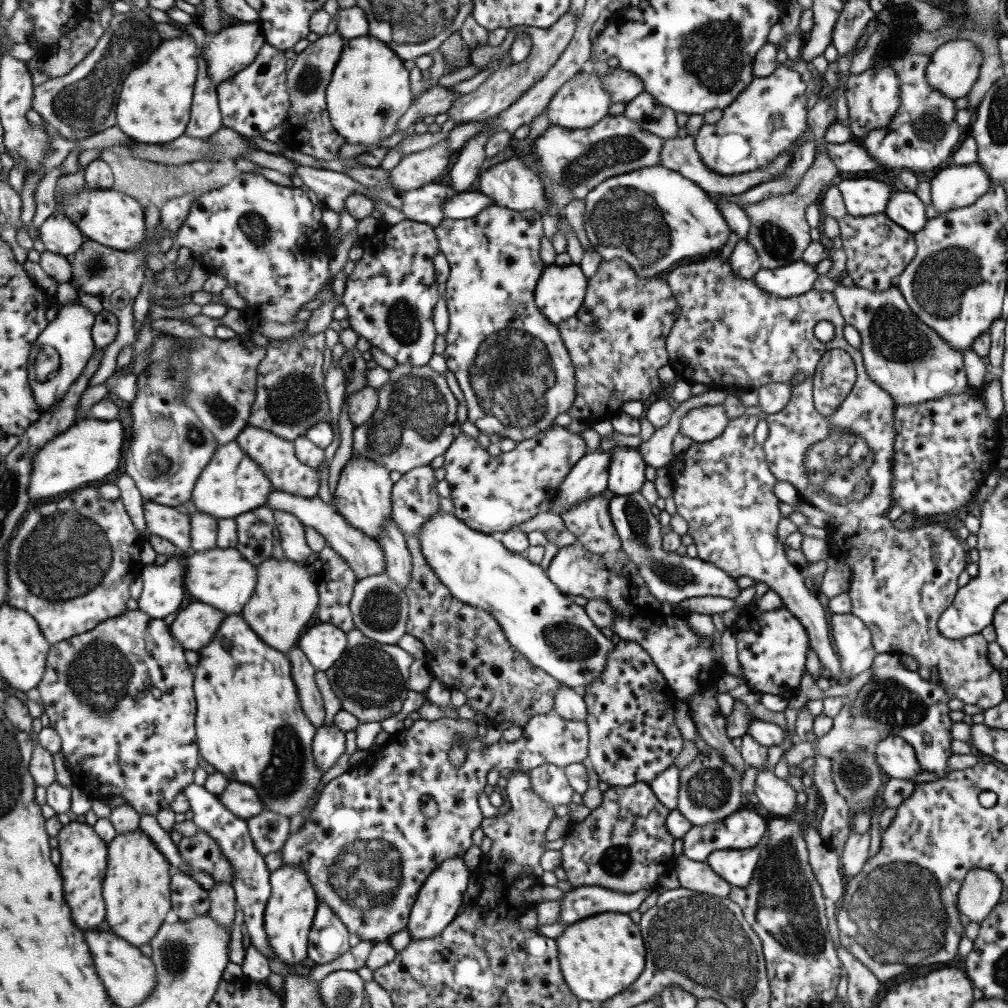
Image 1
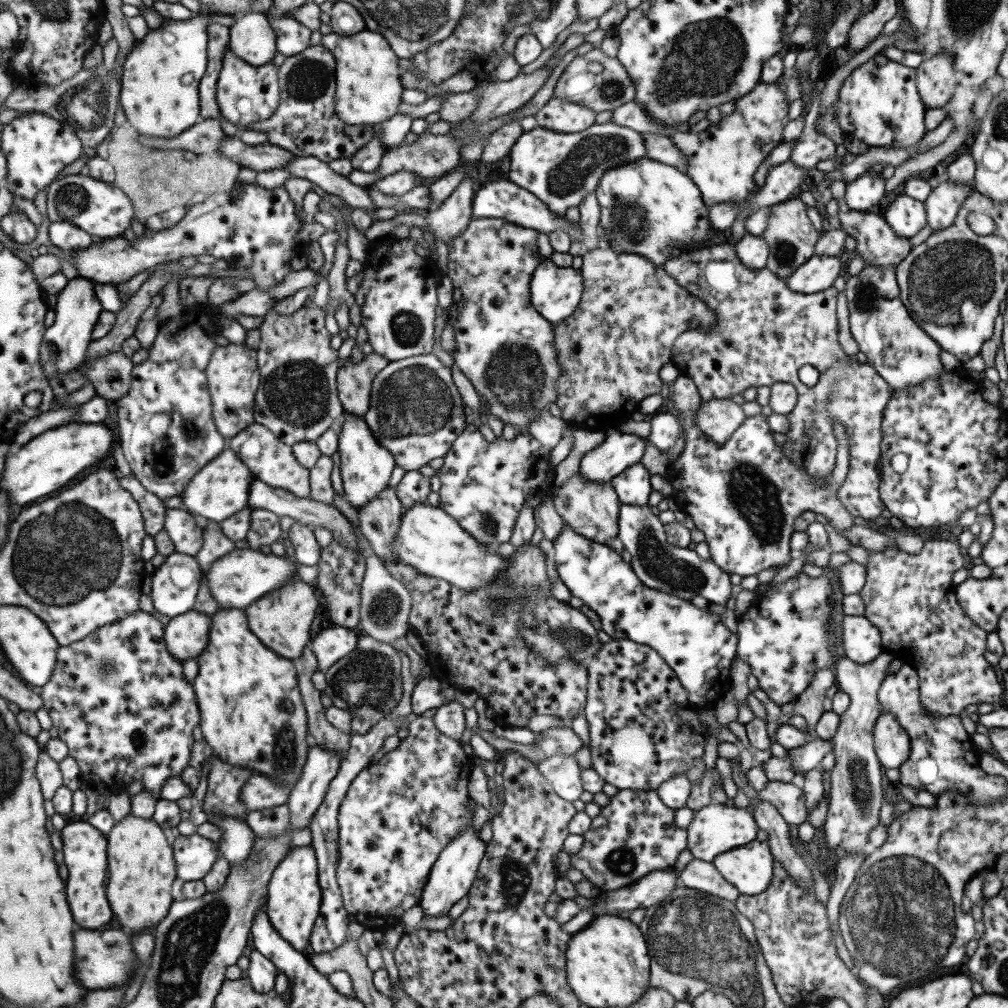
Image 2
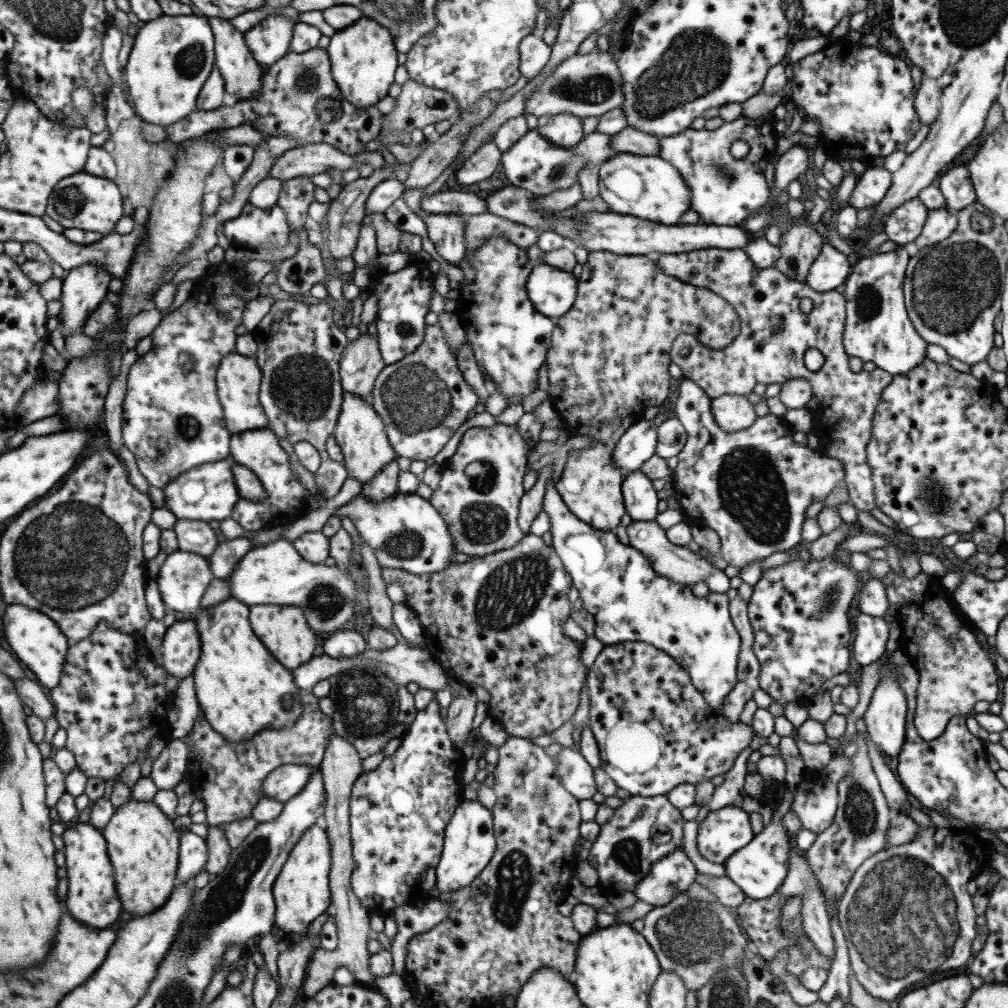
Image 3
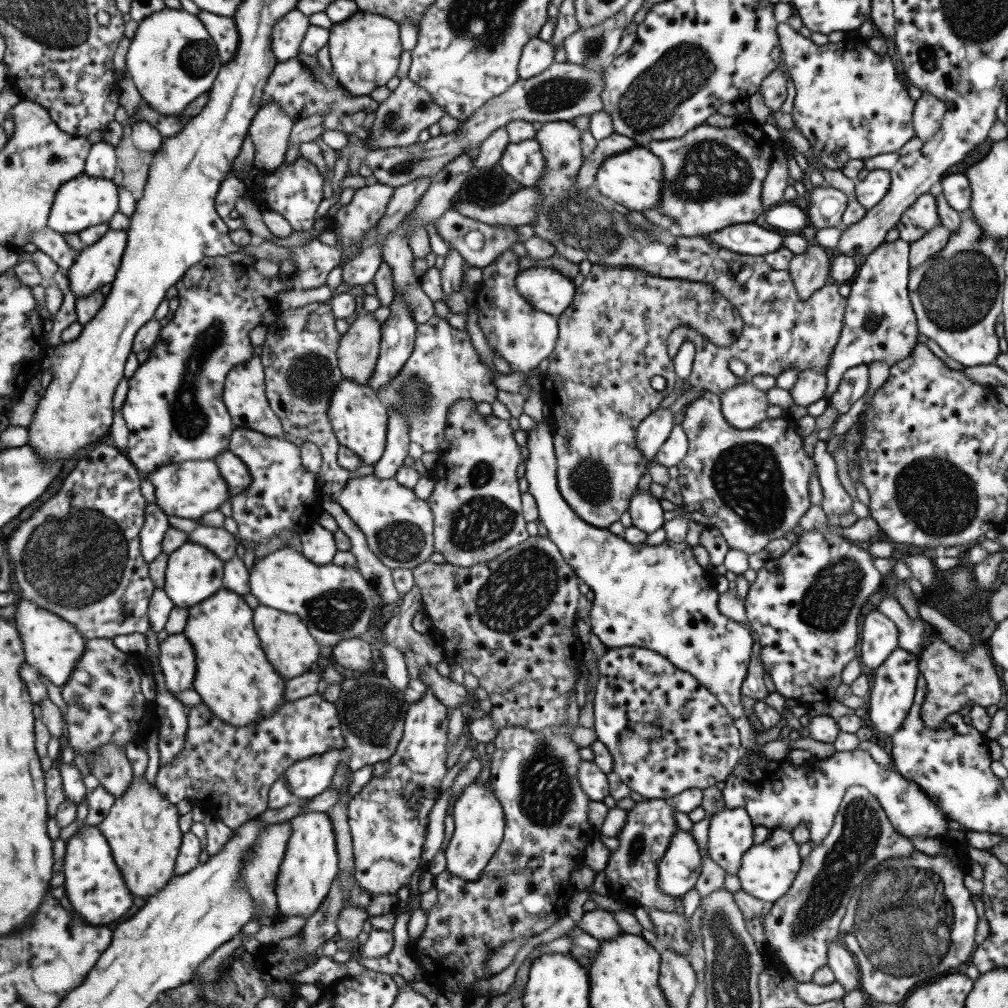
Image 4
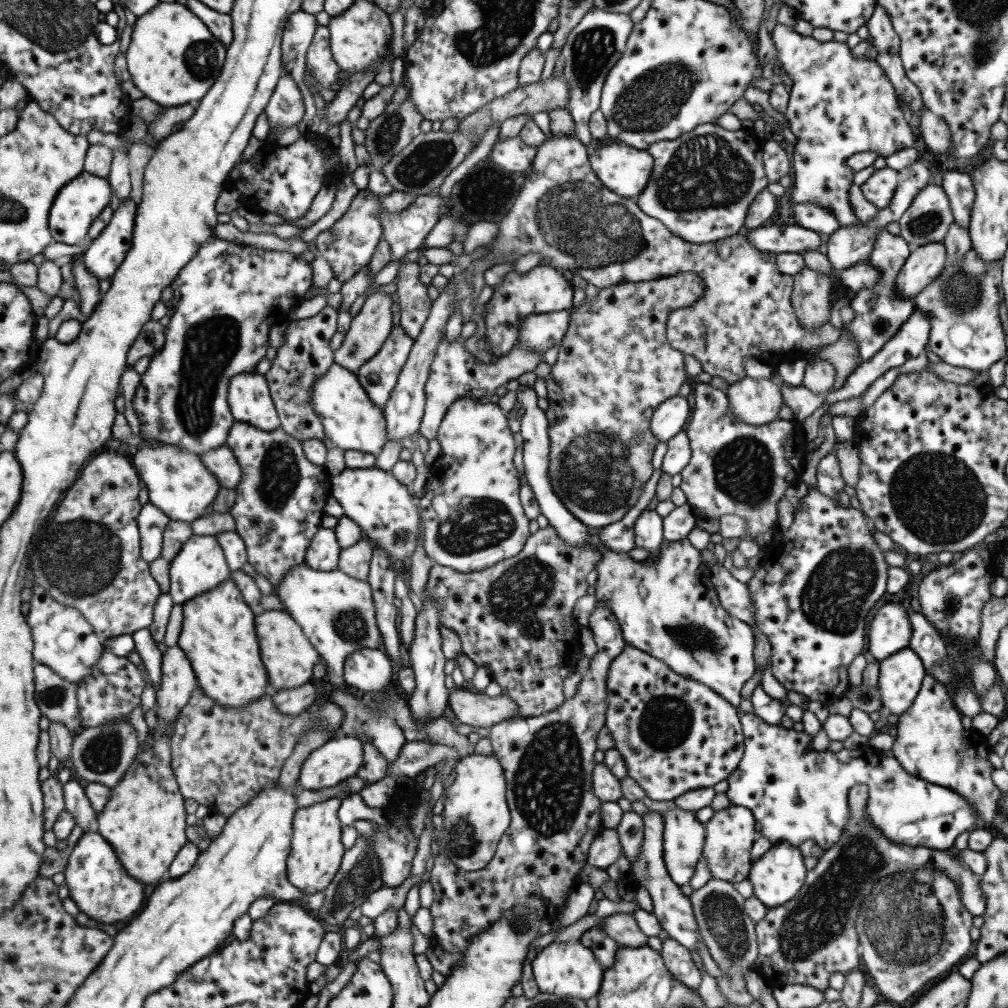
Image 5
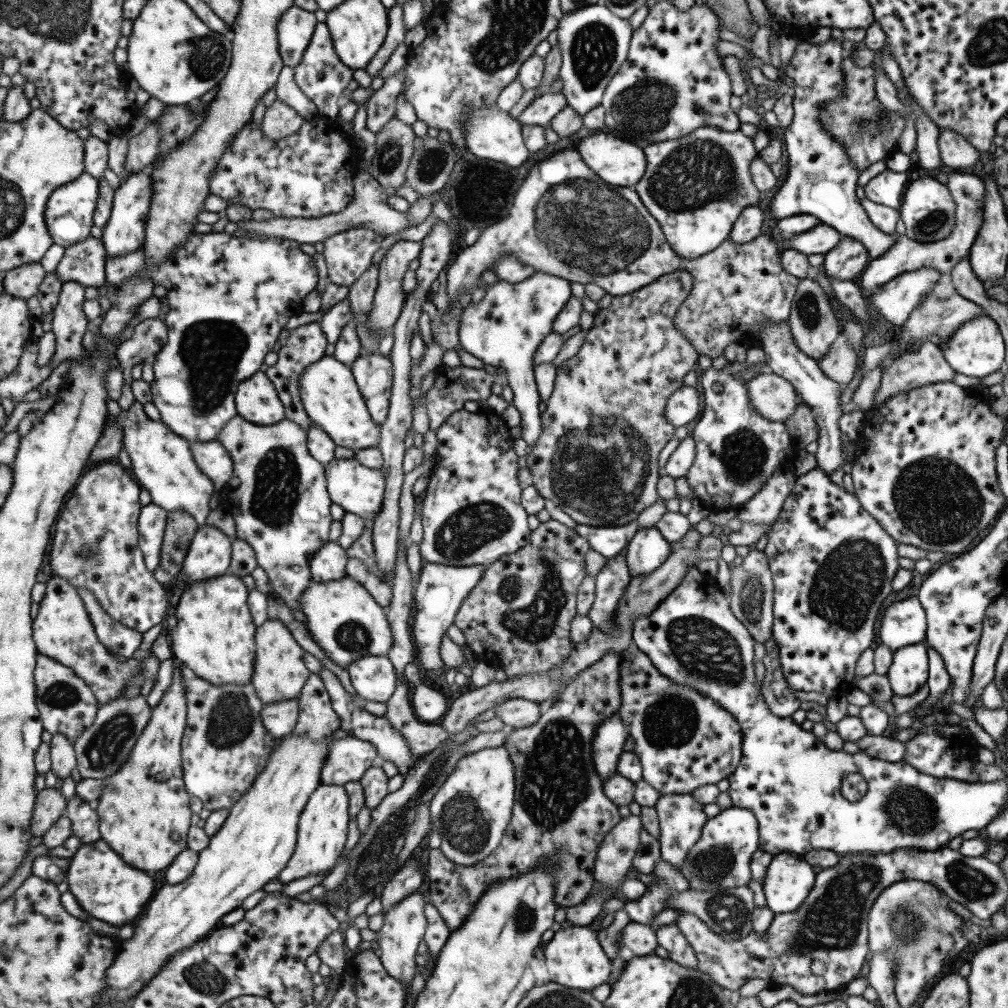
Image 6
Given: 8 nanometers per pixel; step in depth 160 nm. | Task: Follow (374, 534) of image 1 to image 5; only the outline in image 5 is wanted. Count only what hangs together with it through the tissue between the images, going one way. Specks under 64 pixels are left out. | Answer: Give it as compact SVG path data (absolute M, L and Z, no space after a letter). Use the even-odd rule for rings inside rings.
M333 363L310 388L312 407L320 418L325 436L344 451L359 451L377 455L386 441L385 419L361 388L354 373Z

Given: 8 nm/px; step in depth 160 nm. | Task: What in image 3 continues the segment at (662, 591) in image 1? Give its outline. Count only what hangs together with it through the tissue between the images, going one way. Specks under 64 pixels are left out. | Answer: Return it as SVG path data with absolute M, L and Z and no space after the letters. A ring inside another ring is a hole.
M631 520L625 530L629 538L629 546L648 558L655 575L689 587L693 587L697 581L703 581L707 585L708 592L717 594L723 594L726 590L729 590L729 578L725 576L722 570L718 570L712 564L709 564L705 558L700 557L697 553L694 554L685 546L677 547L675 544L669 543L665 532L654 520L645 522Z

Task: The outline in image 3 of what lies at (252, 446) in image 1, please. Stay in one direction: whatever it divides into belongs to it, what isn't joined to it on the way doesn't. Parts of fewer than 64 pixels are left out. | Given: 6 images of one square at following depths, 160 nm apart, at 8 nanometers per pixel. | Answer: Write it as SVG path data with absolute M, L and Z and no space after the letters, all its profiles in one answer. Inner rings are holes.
M269 428L246 430L231 435L231 453L229 456L259 479L266 498L263 501L249 501L240 498L233 507L231 518L245 531L265 531L273 526L290 526L298 518L307 514L305 487L298 481L290 467L288 452L281 446L276 434Z

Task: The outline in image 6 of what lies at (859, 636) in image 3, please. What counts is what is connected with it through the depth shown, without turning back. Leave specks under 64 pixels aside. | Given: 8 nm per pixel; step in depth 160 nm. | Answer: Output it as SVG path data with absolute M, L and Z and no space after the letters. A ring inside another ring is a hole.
M917 597L894 601L882 611L877 638L891 653L924 641L925 615Z

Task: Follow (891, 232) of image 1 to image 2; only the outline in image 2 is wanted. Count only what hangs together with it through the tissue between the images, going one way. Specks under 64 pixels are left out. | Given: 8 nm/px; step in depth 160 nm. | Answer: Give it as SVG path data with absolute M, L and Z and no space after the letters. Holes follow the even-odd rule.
M843 200L836 203L838 205L837 216L840 227L845 231L847 236L855 239L853 253L861 256L864 266L880 266L880 268L896 266L896 264L899 264L909 254L909 239L897 236L889 228L884 216L876 213L851 210L847 208Z

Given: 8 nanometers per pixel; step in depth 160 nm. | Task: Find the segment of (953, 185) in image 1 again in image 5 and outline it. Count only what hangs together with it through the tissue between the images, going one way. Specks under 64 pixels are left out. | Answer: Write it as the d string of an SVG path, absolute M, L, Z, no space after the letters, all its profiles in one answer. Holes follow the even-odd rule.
M942 241L911 248L896 276L896 295L905 297L915 309L913 297L941 272L945 261L946 250Z

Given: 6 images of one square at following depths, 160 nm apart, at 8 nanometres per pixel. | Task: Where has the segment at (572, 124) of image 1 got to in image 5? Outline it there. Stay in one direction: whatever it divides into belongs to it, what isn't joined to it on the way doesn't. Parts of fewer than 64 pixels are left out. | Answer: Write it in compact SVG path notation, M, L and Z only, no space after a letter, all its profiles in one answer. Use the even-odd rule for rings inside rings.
M553 135L552 138L547 138L539 146L536 146L535 158L531 162L531 167L527 171L527 178L521 186L521 190L517 193L517 196L513 199L511 208L507 211L507 214L499 221L498 231L495 238L485 245L490 245L489 253L485 255L485 258L491 259L498 256L508 256L513 253L516 259L523 256L528 252L538 252L543 260L549 260L550 267L562 272L562 268L567 268L571 272L576 272L579 276L593 284L597 288L603 288L609 285L616 285L617 283L624 282L645 282L653 279L665 278L681 272L693 272L695 273L705 285L703 294L697 298L697 302L692 307L681 308L676 311L675 315L670 315L666 320L666 339L669 346L673 350L678 350L685 355L693 356L697 362L699 362L702 372L709 374L709 376L717 376L717 378L723 378L725 382L730 385L742 378L744 375L744 360L753 358L760 361L763 364L767 364L772 368L775 368L779 363L792 363L798 359L805 358L806 352L810 348L819 348L819 346L827 346L833 344L839 337L840 331L835 329L829 321L825 321L818 329L815 329L813 334L802 329L800 322L797 320L796 314L793 313L793 308L790 306L790 292L792 291L792 276L781 274L776 267L776 258L772 252L759 252L756 248L748 242L743 233L737 232L733 236L703 244L693 244L685 242L677 235L671 234L669 230L665 228L655 217L651 218L644 212L639 210L636 205L636 201L633 198L623 198L617 196L614 192L605 188L601 184L601 181L595 177L593 171L591 171L587 155L589 148L583 146L581 141L574 135Z

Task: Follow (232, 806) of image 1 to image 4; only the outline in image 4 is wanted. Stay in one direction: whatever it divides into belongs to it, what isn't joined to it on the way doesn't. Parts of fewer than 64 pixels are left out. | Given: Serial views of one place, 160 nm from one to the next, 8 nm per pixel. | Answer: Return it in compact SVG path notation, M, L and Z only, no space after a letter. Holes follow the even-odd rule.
M342 747L294 762L284 770L287 789L295 798L317 796L329 788L336 766L347 762L348 756L349 751Z

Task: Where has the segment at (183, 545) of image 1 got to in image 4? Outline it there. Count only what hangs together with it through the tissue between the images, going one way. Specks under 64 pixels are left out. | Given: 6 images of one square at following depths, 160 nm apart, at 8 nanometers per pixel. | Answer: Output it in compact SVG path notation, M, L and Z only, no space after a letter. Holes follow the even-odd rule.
M199 525L195 532L190 533L191 543L201 544L217 558L223 562L235 555L236 543L233 535L223 528L210 528L209 526Z

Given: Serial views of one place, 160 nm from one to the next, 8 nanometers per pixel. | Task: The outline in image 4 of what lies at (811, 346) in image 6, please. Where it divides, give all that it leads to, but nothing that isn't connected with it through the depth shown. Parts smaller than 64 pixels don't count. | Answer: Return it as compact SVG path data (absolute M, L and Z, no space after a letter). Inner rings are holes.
M808 244L803 252L794 254L788 262L787 272L790 275L794 289L796 290L799 300L809 302L811 293L828 284L828 268L830 260L827 259L827 254L821 245Z

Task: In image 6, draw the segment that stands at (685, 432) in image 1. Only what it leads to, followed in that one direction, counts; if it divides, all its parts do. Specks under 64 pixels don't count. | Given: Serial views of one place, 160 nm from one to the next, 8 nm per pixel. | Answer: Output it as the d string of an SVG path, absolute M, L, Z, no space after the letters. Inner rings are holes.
M762 371L744 385L750 405L767 420L783 422L800 404L793 386L769 371Z

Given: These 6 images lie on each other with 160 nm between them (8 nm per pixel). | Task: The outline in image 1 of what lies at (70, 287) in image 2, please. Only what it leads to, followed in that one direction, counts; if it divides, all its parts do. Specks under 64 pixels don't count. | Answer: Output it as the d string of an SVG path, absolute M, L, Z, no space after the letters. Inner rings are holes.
M79 301L67 302L33 345L28 366L29 382L43 414L68 395L73 383L84 373L85 367L96 354L98 346L92 335L95 321L96 315L81 306Z

